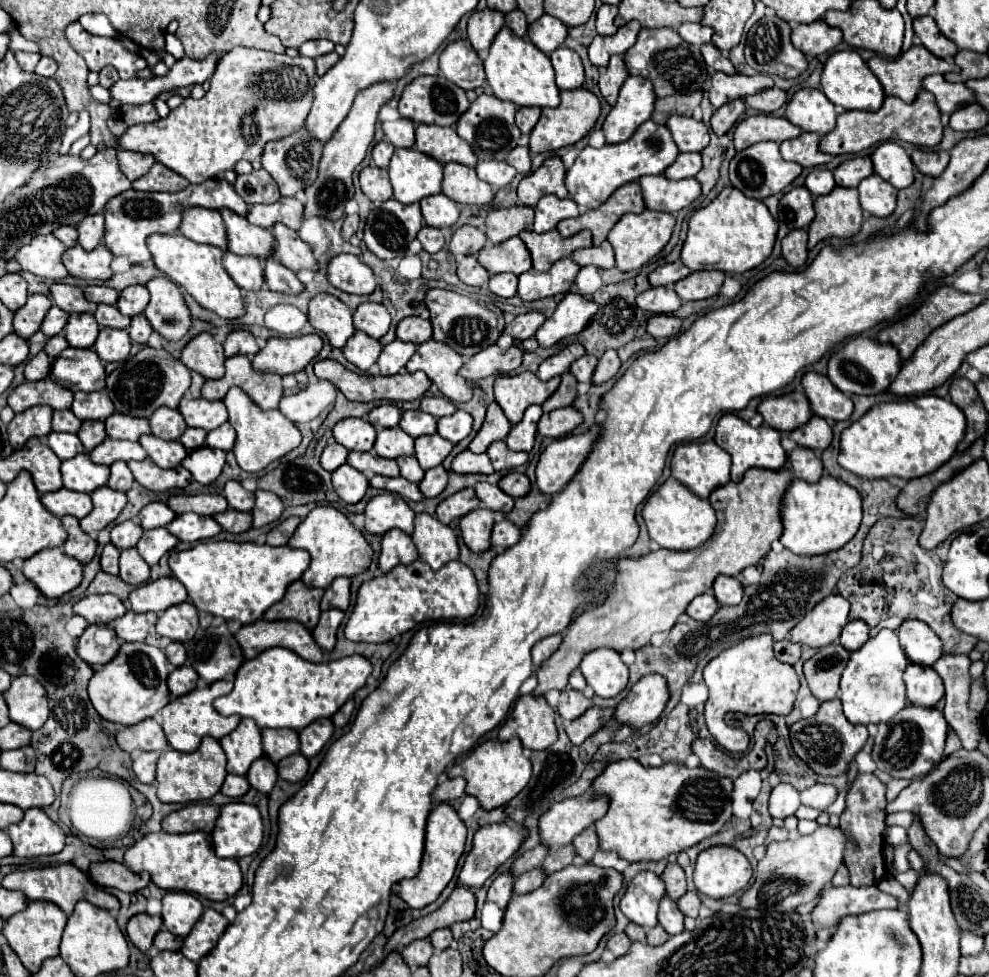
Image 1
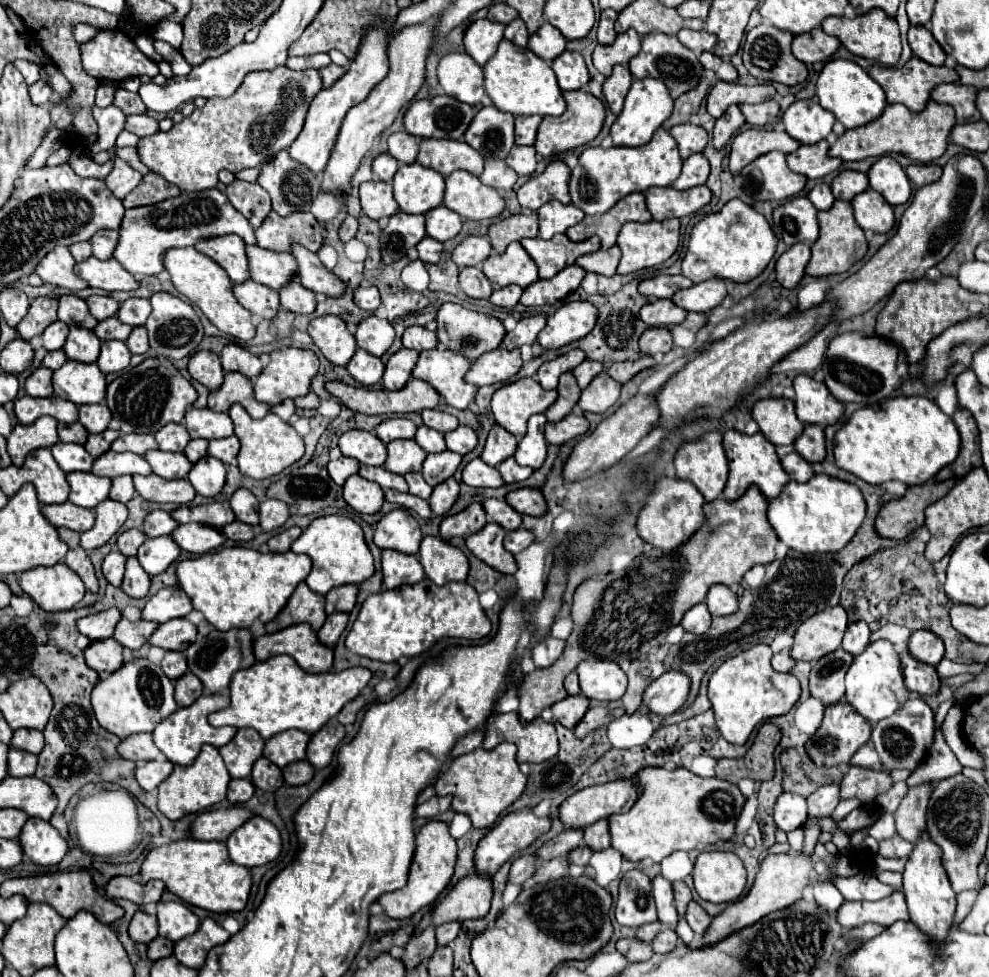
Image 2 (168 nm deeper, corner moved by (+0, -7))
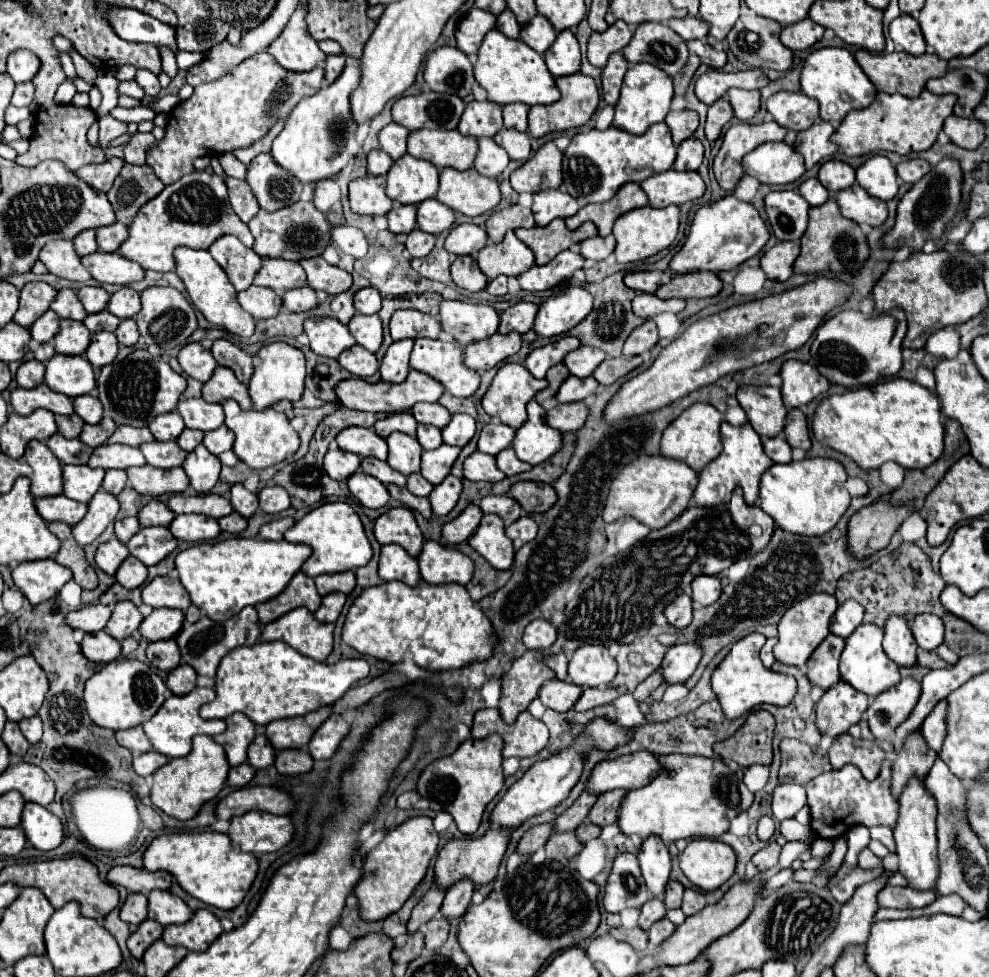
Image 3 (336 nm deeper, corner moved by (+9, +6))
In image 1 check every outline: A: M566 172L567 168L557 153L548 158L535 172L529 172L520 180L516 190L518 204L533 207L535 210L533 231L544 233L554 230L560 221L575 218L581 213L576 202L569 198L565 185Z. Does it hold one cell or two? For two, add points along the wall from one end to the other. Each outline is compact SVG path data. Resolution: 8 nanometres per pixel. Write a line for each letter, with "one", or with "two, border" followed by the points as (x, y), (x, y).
A: two, border (568, 197), (561, 198), (552, 193), (546, 194), (535, 207)

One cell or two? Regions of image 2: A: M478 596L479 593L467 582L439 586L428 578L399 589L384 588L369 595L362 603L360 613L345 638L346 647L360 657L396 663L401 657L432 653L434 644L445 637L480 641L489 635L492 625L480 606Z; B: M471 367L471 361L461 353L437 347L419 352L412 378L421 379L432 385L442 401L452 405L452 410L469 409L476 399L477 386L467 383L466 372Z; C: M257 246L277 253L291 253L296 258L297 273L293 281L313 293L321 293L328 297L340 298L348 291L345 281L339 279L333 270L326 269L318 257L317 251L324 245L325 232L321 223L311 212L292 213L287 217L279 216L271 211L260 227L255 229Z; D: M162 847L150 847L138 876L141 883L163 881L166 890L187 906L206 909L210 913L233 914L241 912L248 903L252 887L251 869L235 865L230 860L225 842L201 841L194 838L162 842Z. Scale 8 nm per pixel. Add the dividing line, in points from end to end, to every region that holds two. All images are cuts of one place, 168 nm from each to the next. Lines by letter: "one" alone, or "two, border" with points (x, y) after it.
A: one
B: one
C: two, border (291, 252), (292, 246), (295, 243), (299, 243), (316, 253)
D: one

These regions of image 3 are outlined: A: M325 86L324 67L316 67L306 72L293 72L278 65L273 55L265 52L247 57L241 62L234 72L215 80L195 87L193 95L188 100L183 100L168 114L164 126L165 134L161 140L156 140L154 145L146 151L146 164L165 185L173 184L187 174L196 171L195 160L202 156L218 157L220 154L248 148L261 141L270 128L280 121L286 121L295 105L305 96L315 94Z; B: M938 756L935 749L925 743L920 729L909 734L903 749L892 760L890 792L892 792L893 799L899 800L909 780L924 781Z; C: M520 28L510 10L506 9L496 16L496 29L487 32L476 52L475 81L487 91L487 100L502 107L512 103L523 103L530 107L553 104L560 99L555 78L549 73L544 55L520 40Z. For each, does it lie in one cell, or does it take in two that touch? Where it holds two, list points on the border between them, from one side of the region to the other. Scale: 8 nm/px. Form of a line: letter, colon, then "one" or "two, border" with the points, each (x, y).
A: one
B: one
C: two, border (496, 29), (508, 37), (519, 39)

